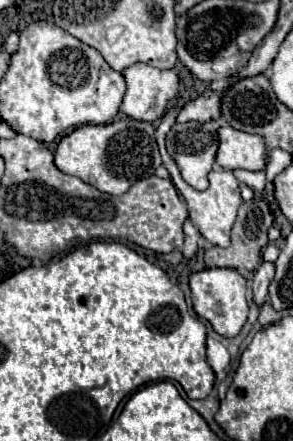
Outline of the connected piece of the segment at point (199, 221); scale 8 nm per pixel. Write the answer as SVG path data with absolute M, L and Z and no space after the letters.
M163 158L163 166L169 170L173 184L175 184L177 190L183 194L183 198L185 198L185 202L187 202L187 208L189 208L189 218L191 218L193 226L201 232L201 236L205 236L205 238L207 238L211 244L215 244L215 246L229 246L229 232L231 232L231 226L233 226L233 222L235 222L237 208L239 208L239 204L241 204L239 182L237 182L237 178L233 176L233 172L215 166L215 168L209 172L209 188L203 190L203 192L199 192L199 190L191 188L191 186L181 178L177 166L173 166L171 160Z

